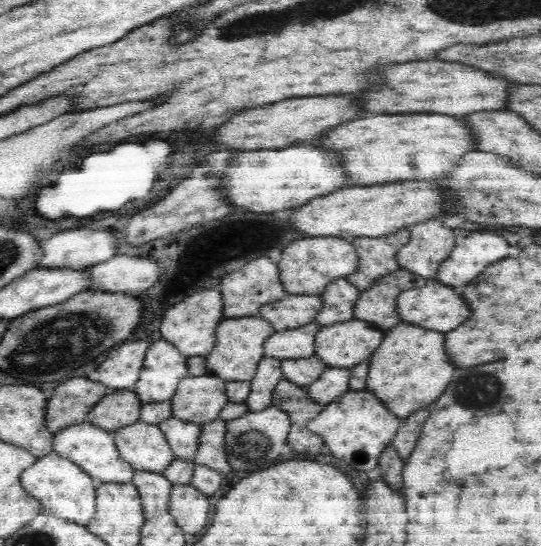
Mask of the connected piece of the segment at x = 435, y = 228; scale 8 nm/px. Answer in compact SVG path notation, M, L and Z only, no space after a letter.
M441 217L425 219L408 228L410 238L400 247L396 261L401 269L432 280L436 268L456 245L453 229L445 227Z

